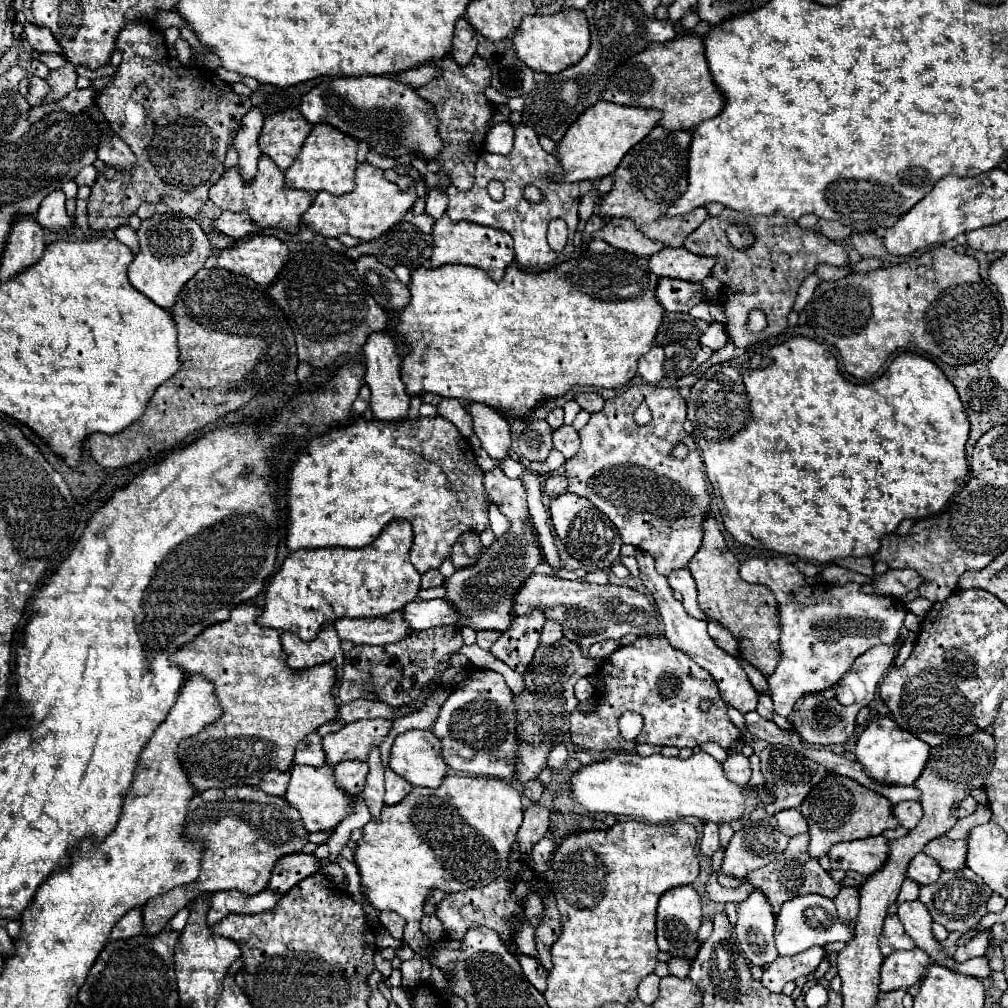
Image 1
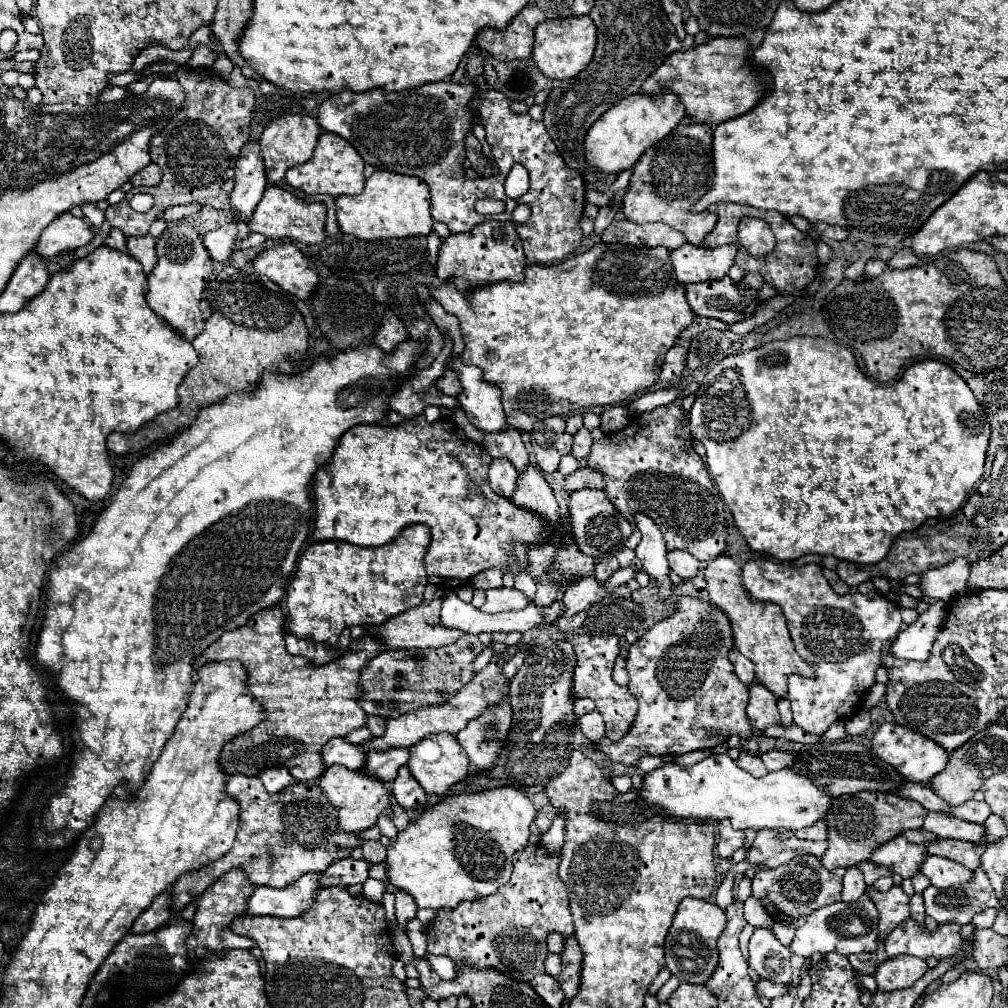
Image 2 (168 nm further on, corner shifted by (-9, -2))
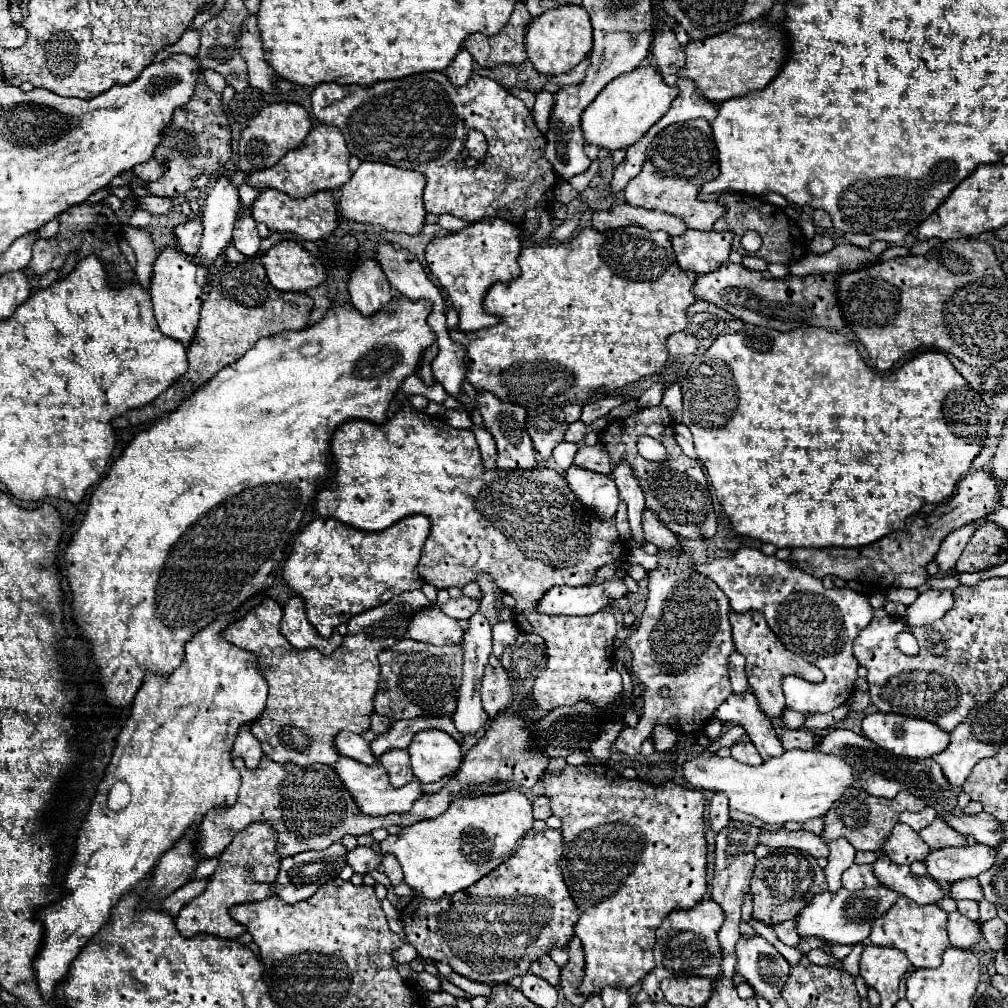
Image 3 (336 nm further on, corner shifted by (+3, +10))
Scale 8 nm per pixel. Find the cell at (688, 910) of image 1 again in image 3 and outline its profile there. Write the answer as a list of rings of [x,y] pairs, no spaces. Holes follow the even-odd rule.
[[[700,900],[696,906],[682,910],[672,910],[664,924],[656,930],[656,944],[654,944],[654,960],[656,968],[644,976],[642,990],[650,996],[652,1002],[662,1000],[660,982],[664,978],[678,978],[678,976],[720,976],[720,944],[716,932],[720,930],[720,922],[724,920],[720,906],[714,900]]]

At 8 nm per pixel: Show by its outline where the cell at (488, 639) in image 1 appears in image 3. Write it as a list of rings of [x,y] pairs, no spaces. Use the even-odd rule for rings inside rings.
[[[480,572],[476,576],[476,582],[482,590],[482,604],[480,604],[480,612],[488,618],[488,622],[494,626],[496,622],[500,622],[500,608],[502,608],[502,598],[500,598],[500,590],[496,588],[494,578],[488,572]]]

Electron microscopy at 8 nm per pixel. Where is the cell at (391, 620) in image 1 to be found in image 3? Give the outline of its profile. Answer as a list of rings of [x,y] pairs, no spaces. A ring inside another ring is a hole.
[[[428,606],[410,616],[408,638],[418,642],[428,642],[434,646],[444,646],[450,642],[460,642],[464,632],[458,622],[446,616],[440,606]]]

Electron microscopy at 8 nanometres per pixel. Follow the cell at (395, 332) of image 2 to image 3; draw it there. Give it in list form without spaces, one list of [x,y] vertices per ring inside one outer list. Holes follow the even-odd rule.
[[[364,260],[348,280],[350,300],[362,316],[374,316],[394,296],[388,278],[376,260]]]

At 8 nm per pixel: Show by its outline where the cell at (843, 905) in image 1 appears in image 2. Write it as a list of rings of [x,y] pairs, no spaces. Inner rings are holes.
[[[848,868],[844,878],[844,890],[842,890],[842,900],[844,902],[856,902],[862,894],[864,894],[864,888],[866,888],[866,882],[864,882],[864,876],[858,868]]]

